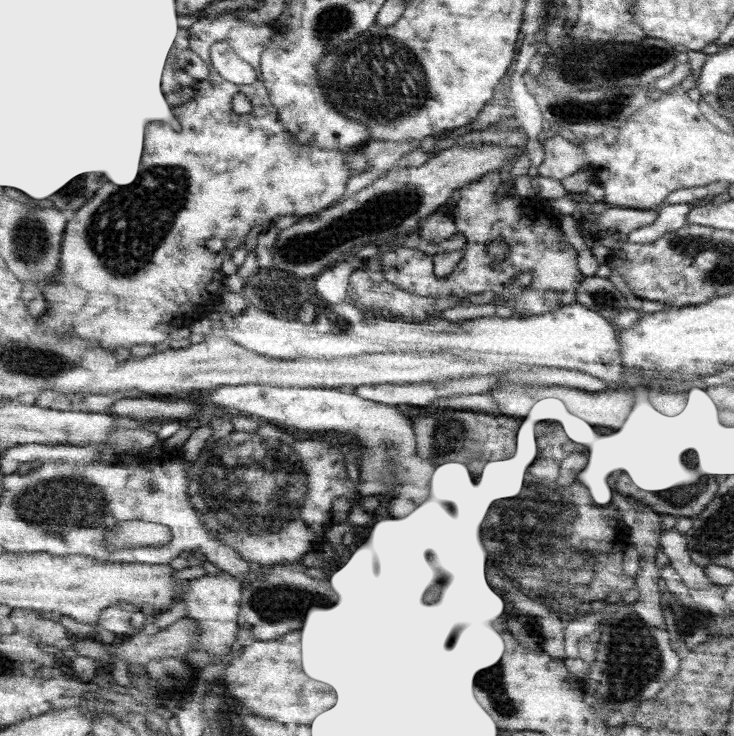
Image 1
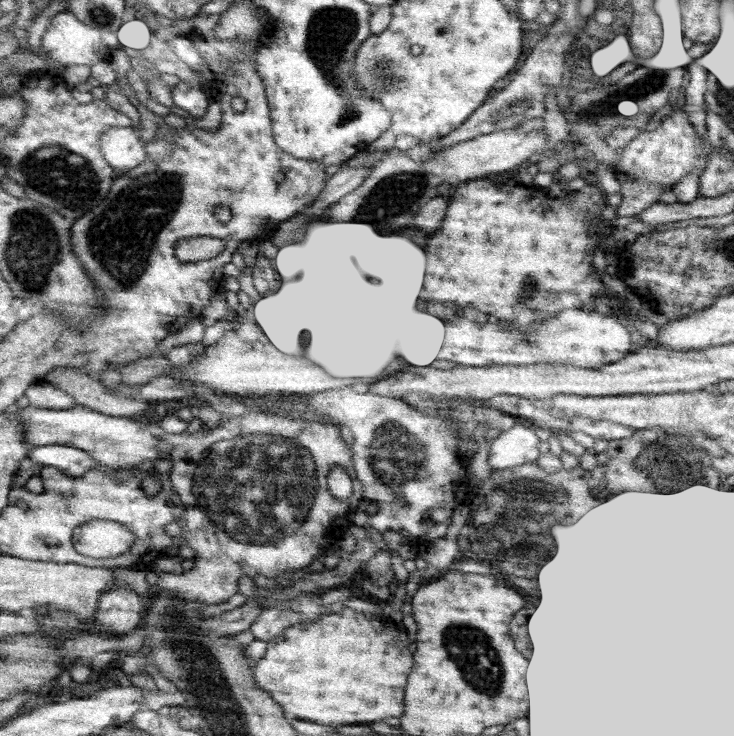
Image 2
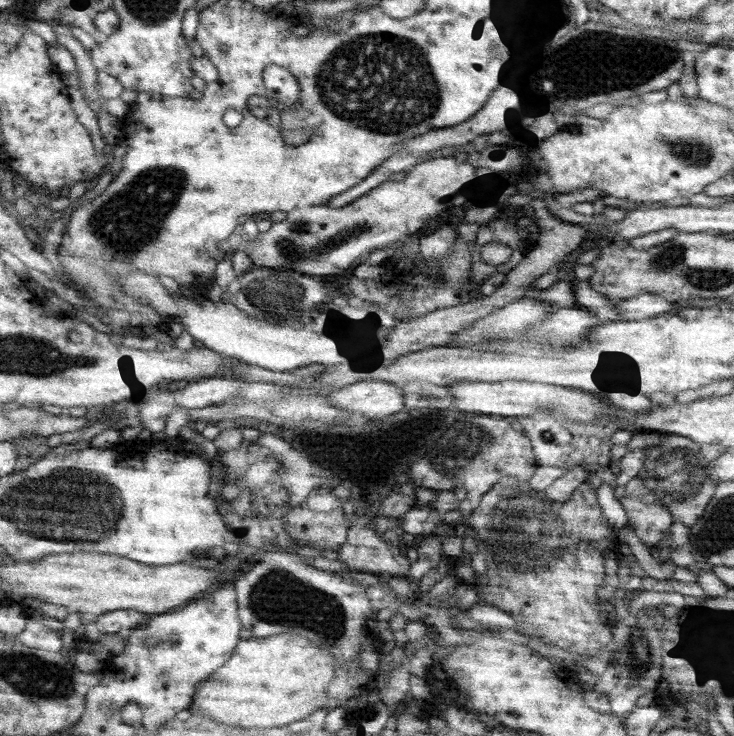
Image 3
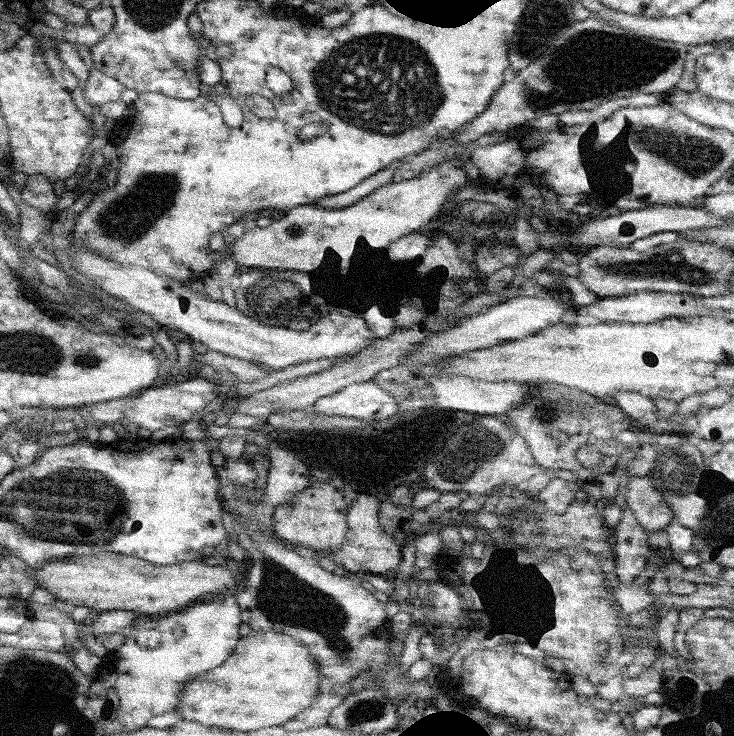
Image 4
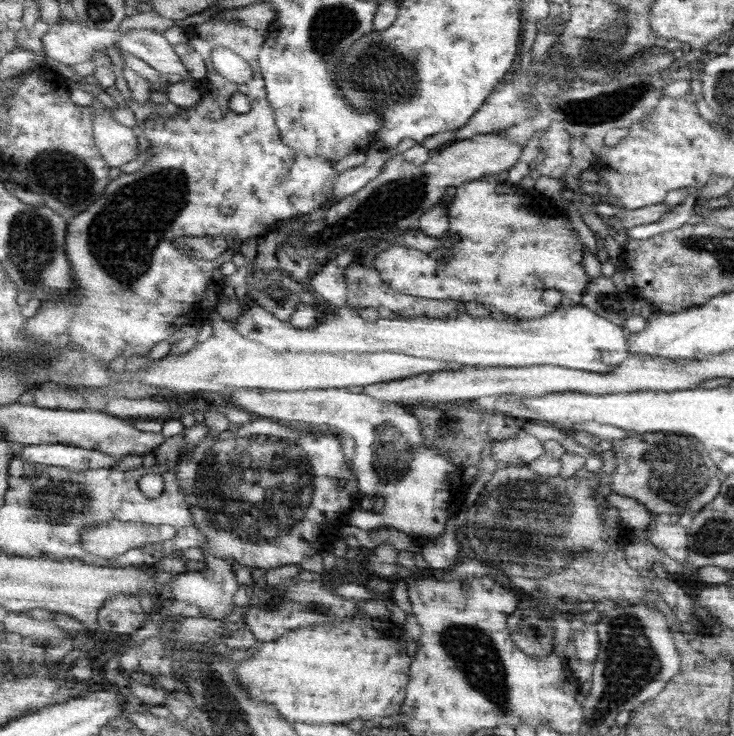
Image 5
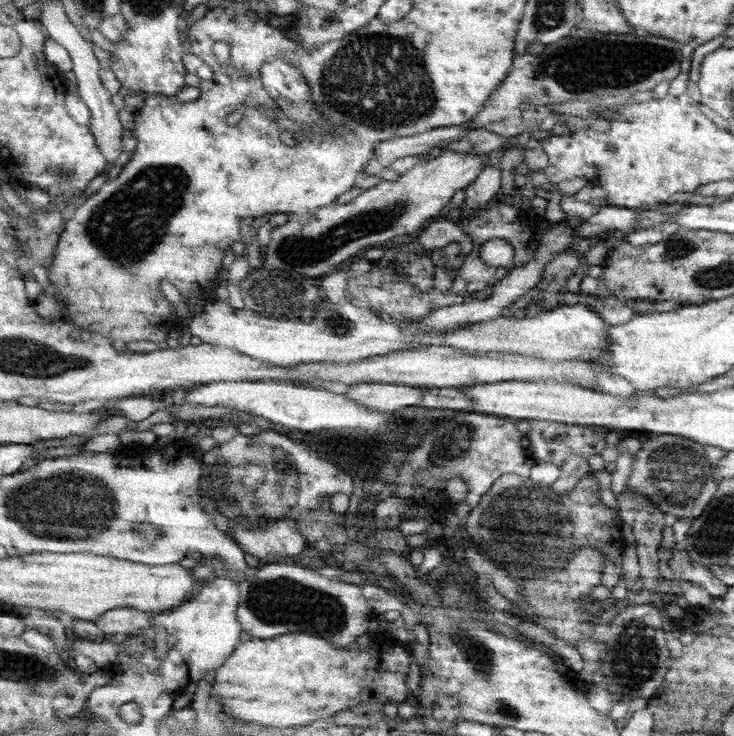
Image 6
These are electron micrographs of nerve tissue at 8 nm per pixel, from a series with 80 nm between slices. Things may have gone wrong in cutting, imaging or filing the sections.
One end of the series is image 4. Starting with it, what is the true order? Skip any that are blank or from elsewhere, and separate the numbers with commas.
4, 3, 6, 1, 5, 2

